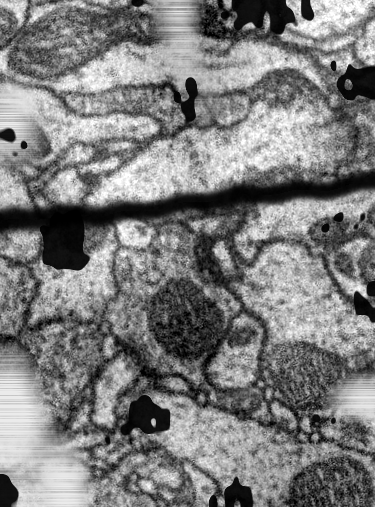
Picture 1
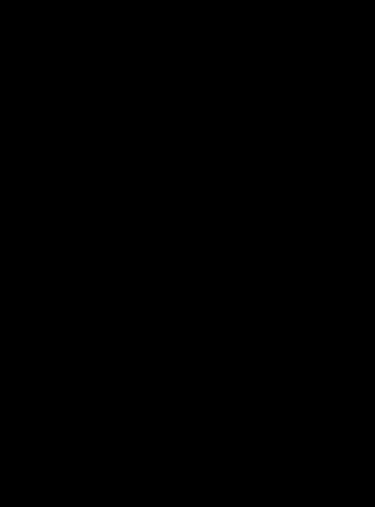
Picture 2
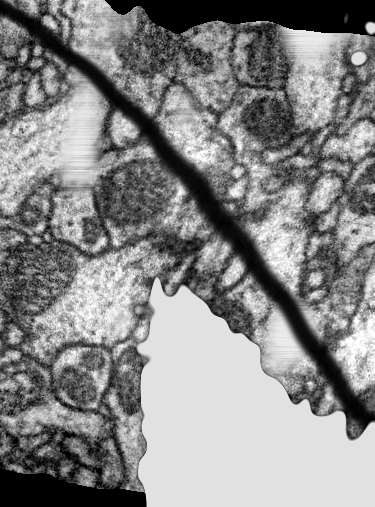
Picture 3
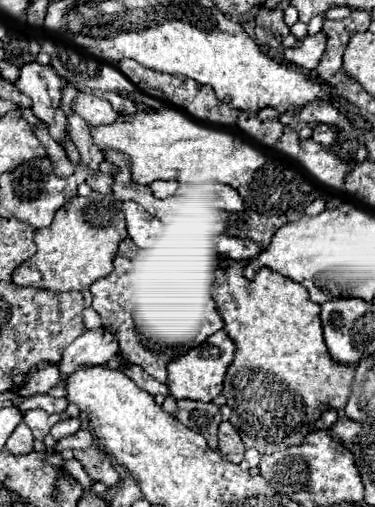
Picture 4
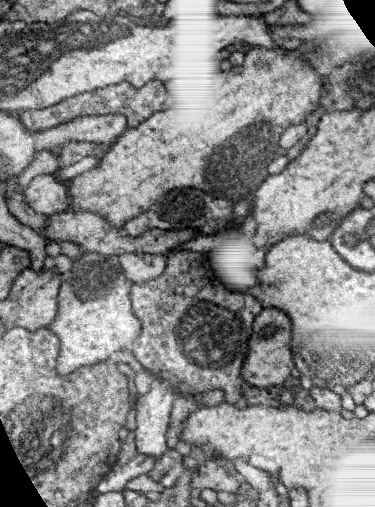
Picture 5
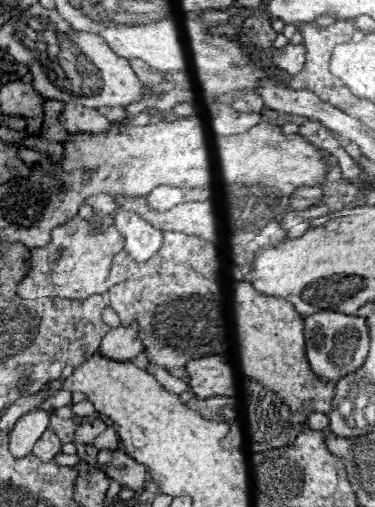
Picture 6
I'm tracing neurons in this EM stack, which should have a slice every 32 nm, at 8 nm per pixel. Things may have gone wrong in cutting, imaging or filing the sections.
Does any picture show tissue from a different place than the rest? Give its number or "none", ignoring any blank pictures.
none

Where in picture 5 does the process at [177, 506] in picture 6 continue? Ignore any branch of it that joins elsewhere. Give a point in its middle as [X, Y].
[299, 500]

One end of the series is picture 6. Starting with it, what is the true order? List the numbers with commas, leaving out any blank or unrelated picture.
6, 3, 4, 1, 5

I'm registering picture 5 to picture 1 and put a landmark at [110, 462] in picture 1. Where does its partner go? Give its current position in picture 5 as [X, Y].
[166, 483]

